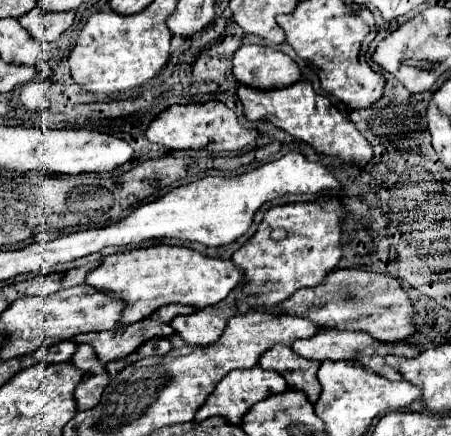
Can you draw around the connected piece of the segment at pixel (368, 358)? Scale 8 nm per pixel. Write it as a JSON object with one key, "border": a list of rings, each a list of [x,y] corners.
{"border":[[[324,329],[320,331],[316,337],[310,339],[296,339],[290,345],[298,355],[302,355],[304,359],[316,359],[316,361],[324,361],[324,359],[350,359],[350,361],[358,361],[360,365],[364,365],[366,369],[372,369],[374,373],[390,379],[390,381],[398,381],[402,377],[398,377],[398,371],[388,367],[384,363],[386,355],[400,355],[400,357],[416,357],[420,351],[414,345],[408,343],[380,343],[374,337],[366,335],[366,333],[356,333],[356,331],[340,331],[340,329]]]}

